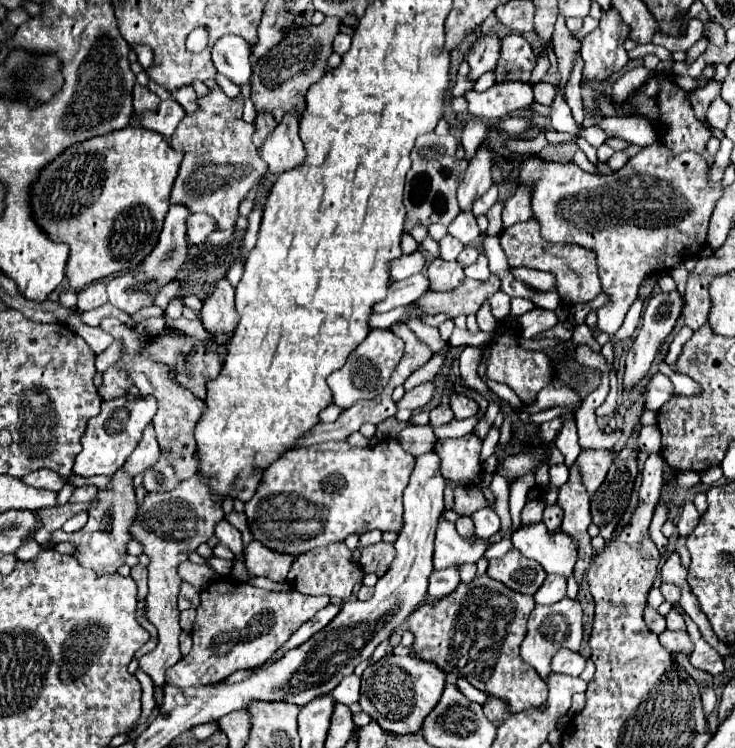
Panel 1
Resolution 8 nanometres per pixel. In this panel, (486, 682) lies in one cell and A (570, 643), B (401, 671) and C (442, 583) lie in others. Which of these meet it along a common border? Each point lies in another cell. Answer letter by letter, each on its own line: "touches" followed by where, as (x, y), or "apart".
A: touches (521, 643)
B: touches (433, 662)
C: touches (446, 596)

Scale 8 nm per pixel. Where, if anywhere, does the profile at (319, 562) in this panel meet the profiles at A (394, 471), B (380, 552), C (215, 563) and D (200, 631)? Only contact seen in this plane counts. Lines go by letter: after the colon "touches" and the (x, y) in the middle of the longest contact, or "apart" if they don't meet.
A: touches (319, 546)
B: touches (363, 566)
C: apart
D: touches (309, 594)

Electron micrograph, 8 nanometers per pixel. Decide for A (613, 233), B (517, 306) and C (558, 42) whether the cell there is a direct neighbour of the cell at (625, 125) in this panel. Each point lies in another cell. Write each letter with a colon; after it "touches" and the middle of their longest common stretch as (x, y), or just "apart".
A: touches (650, 143)
B: apart
C: apart

